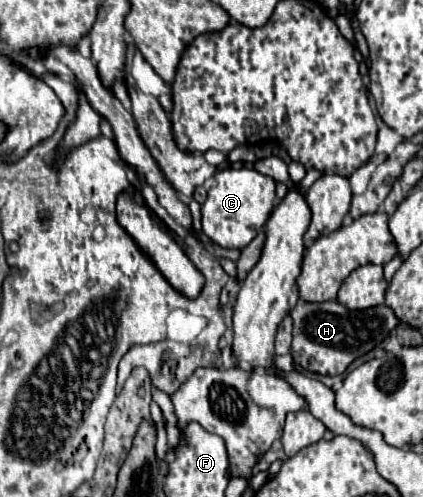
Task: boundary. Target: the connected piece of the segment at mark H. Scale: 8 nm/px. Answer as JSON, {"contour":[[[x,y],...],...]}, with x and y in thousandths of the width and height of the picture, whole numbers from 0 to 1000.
{"contour":[[[707,602],[702,614],[688,622],[693,642],[693,726],[726,751],[749,755],[806,755],[816,742],[849,722],[853,714],[887,702],[901,686],[939,666],[953,650],[929,622],[915,614],[830,626],[811,618],[801,606],[768,606],[768,610],[730,610]]]}

